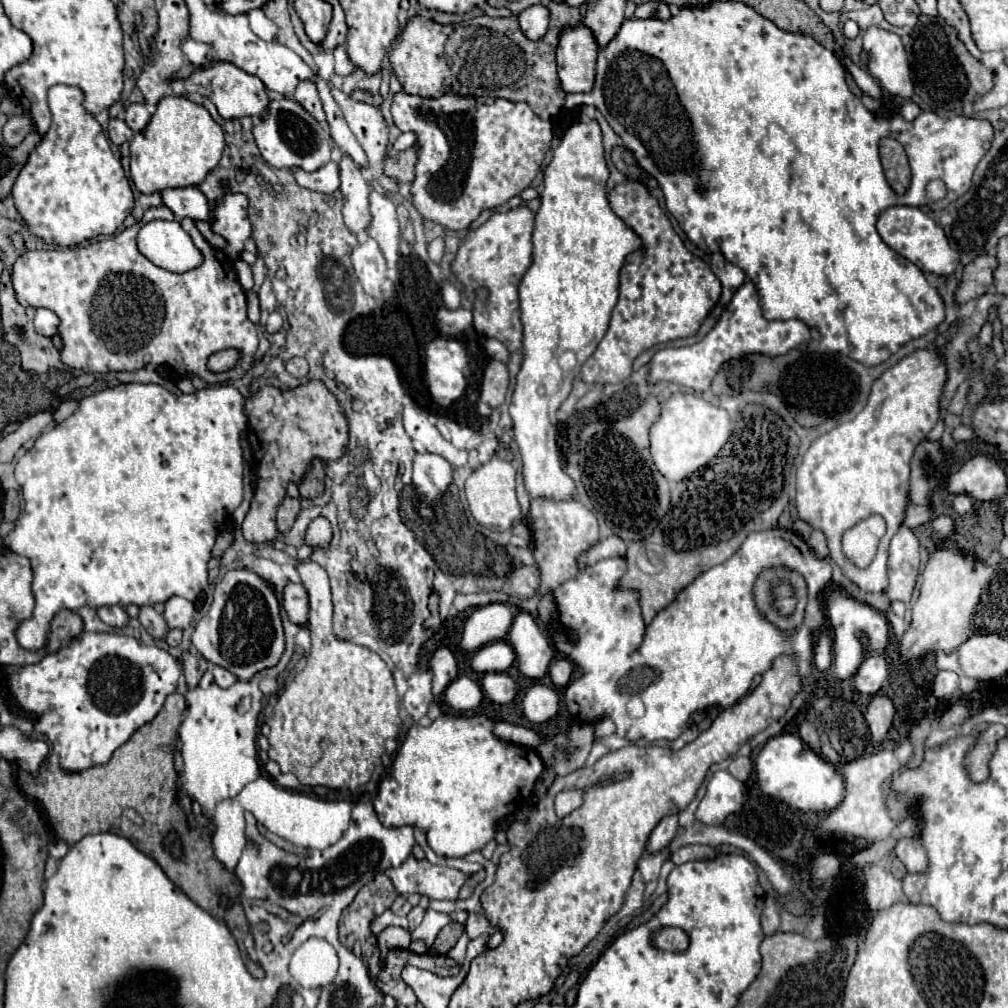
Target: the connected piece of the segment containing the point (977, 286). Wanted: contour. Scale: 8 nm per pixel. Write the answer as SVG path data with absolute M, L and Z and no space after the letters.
M977 256L963 270L963 278L955 288L957 304L965 304L981 294L985 294L993 284L993 268L997 260L993 256Z

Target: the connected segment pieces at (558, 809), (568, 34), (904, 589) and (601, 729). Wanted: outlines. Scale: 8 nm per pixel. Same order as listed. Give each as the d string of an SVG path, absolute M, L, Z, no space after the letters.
M563 790L555 798L555 814L559 818L565 818L573 810L577 810L581 806L581 802L583 802L581 790Z
M583 22L563 28L557 46L557 70L565 92L589 92L593 88L597 52L597 40Z
M905 524L891 538L889 546L889 588L891 600L909 602L919 572L919 540Z
M603 718L599 724L595 724L595 740L601 740L605 736L611 736L615 732L615 724L609 718Z

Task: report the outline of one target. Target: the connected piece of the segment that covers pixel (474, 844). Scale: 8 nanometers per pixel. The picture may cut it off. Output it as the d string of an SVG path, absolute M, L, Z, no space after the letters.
M441 714L425 728L411 728L389 776L381 780L373 798L381 824L387 828L419 828L439 856L461 858L491 842L497 824L519 810L513 806L523 802L519 798L523 786L527 786L525 782L535 784L527 766L544 763L531 748L525 748L523 758L523 746L499 740L493 734L493 726L495 722L485 714Z

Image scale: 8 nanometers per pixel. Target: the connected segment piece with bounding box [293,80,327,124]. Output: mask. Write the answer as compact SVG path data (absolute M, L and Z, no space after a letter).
M301 82L293 94L293 98L319 122L327 122L325 120L325 112L323 112L323 106L321 106L321 100L317 96L317 90L315 90L315 84L313 82Z

